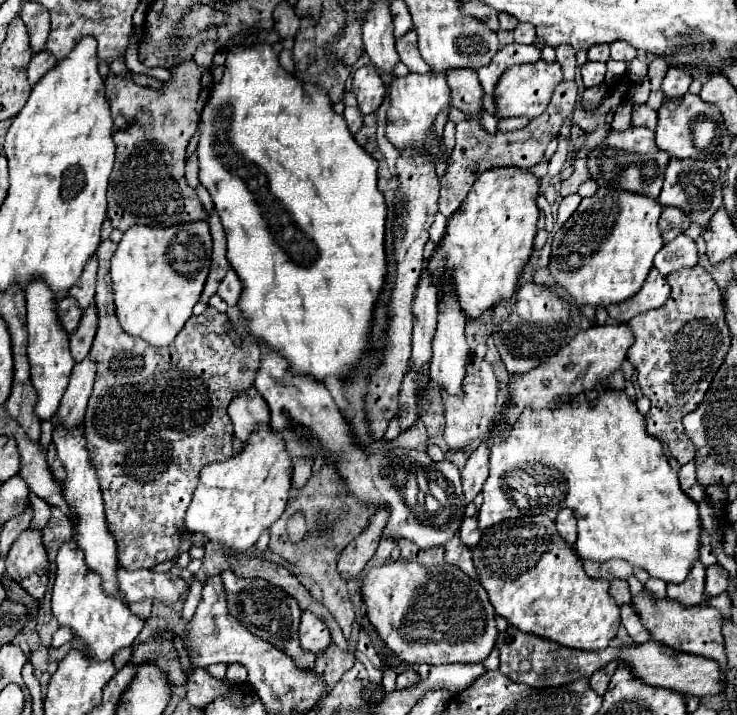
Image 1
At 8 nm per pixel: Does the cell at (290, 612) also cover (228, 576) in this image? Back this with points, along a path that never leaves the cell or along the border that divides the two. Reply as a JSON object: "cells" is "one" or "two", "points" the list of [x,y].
{"cells":"one","points":[[249,586],[235,588]]}

